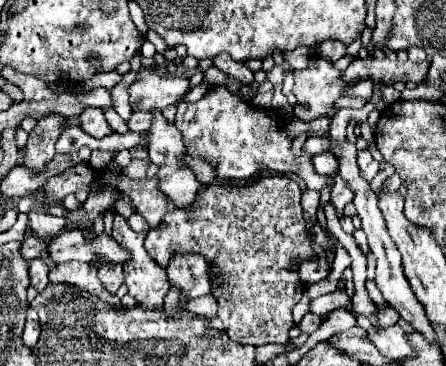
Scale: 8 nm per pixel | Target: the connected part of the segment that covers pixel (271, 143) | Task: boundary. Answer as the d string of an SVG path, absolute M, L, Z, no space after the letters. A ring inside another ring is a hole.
M216 85L212 87L200 101L196 103L180 103L178 111L176 111L176 129L182 133L184 141L186 141L186 149L190 153L190 157L202 157L204 161L208 161L214 171L216 171L216 179L248 179L258 171L280 171L280 173L290 172L296 174L306 181L308 189L316 189L322 191L324 187L332 187L334 181L326 175L318 175L316 173L311 158L312 155L302 150L300 155L294 155L291 151L291 142L294 137L289 136L284 131L284 123L286 119L268 111L260 111L254 105L238 99L236 93L232 93L226 85Z

